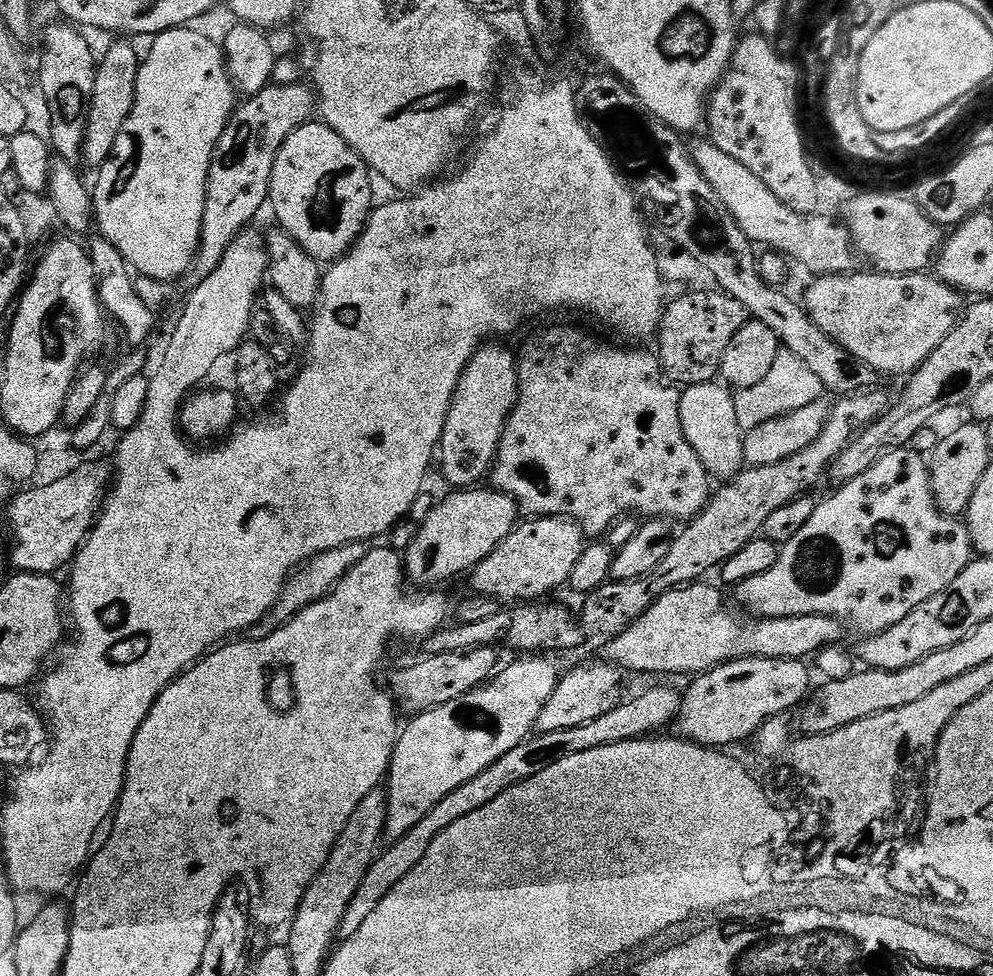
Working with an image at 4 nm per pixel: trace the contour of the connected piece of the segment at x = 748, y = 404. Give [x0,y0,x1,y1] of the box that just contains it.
[734,351,825,433]

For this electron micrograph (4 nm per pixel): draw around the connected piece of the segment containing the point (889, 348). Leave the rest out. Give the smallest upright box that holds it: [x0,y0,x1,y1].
[802,270,962,378]

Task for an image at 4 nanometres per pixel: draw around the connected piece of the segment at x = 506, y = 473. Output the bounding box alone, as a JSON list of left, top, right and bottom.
[490,328,710,538]

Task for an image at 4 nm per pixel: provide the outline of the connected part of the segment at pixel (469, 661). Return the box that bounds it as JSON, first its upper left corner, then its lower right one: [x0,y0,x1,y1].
[390,647,497,714]

